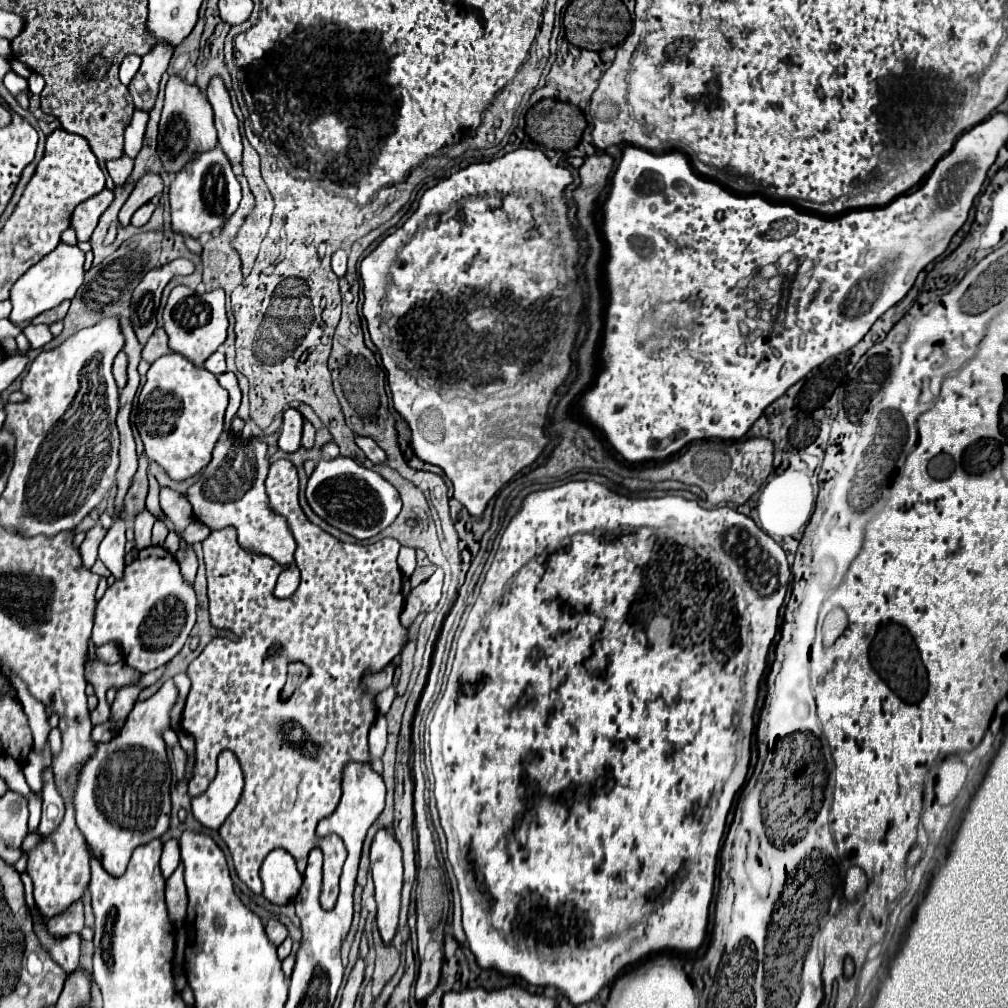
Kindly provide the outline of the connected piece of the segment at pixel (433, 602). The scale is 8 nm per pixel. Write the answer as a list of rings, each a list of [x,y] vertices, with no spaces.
[[[437,568],[427,582],[417,586],[405,597],[400,615],[400,622],[405,628],[408,628],[420,613],[431,612],[437,606],[441,598],[441,586],[443,586],[443,570]]]

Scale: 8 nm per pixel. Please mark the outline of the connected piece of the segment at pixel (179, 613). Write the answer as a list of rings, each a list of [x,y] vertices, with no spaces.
[[[149,546],[141,550],[139,556],[133,560],[133,564],[125,568],[125,580],[121,580],[121,584],[115,582],[113,586],[109,586],[105,596],[101,598],[95,612],[93,644],[101,646],[107,642],[117,642],[123,650],[125,664],[137,670],[139,674],[147,674],[159,666],[165,666],[171,658],[175,658],[181,652],[195,624],[195,608],[197,608],[195,590],[189,582],[183,580],[175,556],[161,546]]]

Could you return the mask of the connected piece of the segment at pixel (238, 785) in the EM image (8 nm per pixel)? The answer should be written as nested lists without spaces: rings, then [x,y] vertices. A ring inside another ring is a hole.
[[[225,750],[219,756],[219,770],[209,788],[193,798],[193,816],[211,830],[219,830],[235,810],[243,794],[243,772],[237,758]]]

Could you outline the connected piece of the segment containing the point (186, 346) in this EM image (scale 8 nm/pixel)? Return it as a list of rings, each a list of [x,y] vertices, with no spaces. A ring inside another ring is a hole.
[[[175,286],[169,294],[167,306],[163,310],[163,328],[169,336],[169,348],[195,366],[203,366],[203,362],[225,342],[227,338],[227,310],[225,310],[225,292],[221,288],[213,292],[205,292],[203,298],[197,296],[187,286]]]

